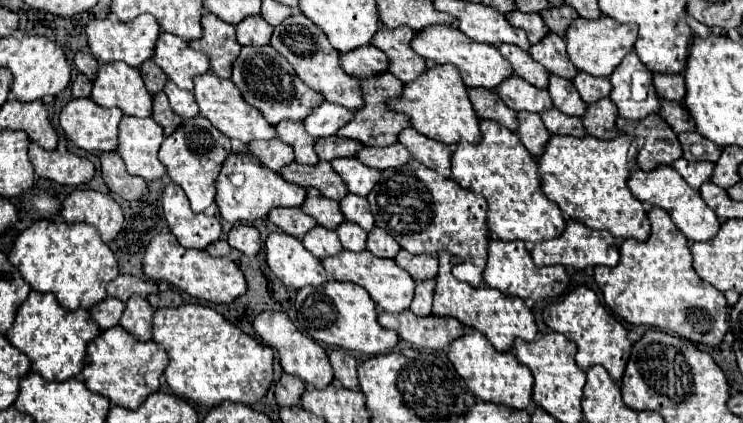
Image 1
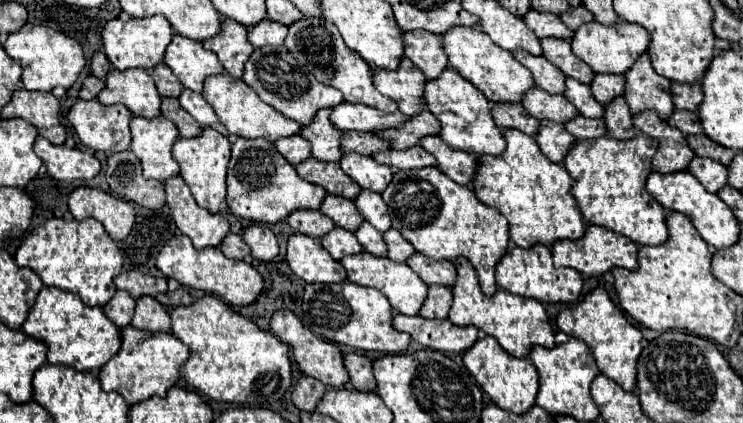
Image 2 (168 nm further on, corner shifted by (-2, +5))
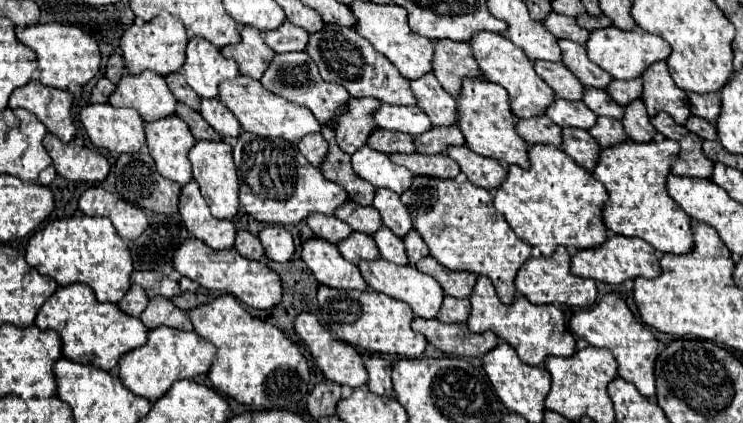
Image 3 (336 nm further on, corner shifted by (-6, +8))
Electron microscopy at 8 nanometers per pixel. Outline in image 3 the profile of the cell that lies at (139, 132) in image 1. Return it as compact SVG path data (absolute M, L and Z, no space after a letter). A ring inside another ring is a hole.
M175 115L147 123L145 125L145 137L147 137L147 147L149 155L153 157L157 165L157 173L163 177L169 177L171 181L177 181L179 185L185 185L191 181L191 163L187 161L187 151L193 147L195 137L191 135L189 127Z

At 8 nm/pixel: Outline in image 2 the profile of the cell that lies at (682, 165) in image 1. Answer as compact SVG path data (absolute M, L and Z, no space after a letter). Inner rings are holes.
M693 158L689 164L689 172L713 194L717 194L723 186L727 186L727 168L723 164L715 164L715 160Z

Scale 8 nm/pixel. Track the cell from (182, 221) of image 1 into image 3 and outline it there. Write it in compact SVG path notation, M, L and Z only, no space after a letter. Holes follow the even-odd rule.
M189 181L181 187L179 215L189 233L205 241L211 249L231 249L235 241L235 225L227 219L215 219L209 213L205 199L199 193L197 181Z

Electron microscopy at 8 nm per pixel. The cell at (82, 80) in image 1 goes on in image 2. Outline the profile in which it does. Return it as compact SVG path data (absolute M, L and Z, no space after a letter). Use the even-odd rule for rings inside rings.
M89 74L83 82L83 88L79 90L79 98L83 100L91 100L91 98L97 98L97 94L103 90L105 82L101 82L99 78L95 78L93 74Z

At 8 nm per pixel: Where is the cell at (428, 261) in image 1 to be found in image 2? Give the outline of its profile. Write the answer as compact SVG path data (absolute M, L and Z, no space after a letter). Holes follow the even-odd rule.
M415 252L409 260L407 260L409 268L413 272L417 272L421 276L421 280L427 284L427 286L455 286L457 282L457 268L453 262L439 262L435 264L435 260L427 260L427 256L421 256L419 252Z

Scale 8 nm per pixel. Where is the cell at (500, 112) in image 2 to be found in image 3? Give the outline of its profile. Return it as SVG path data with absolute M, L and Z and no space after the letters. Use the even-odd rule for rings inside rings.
M545 115L529 117L529 119L517 119L515 131L529 145L533 145L533 143L547 143L547 145L553 145L553 147L561 145L561 129L559 129L559 125L555 125Z

